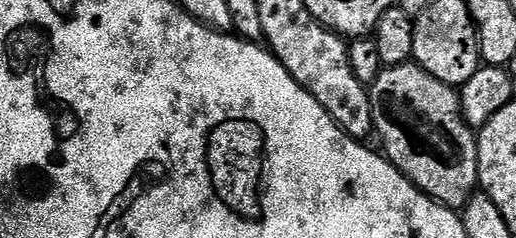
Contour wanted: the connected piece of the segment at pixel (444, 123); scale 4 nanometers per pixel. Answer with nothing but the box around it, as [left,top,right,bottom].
[369,64,479,212]

